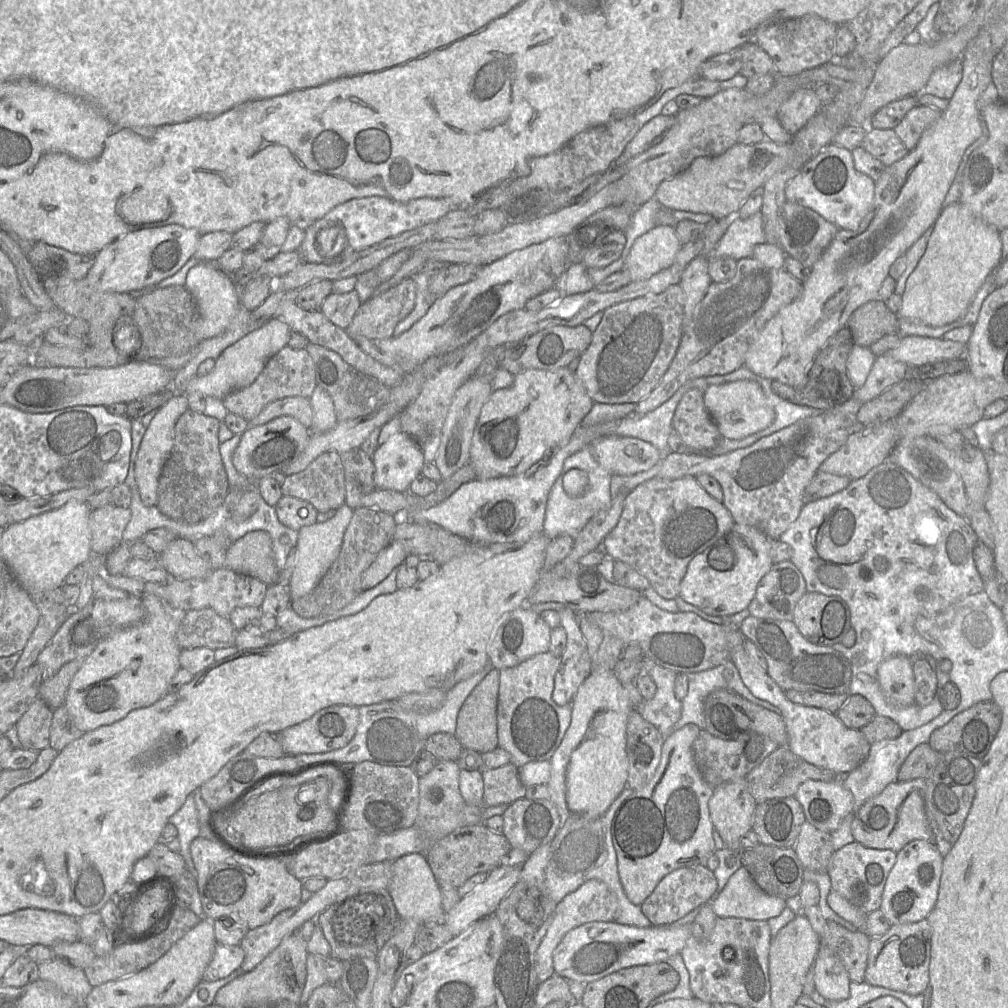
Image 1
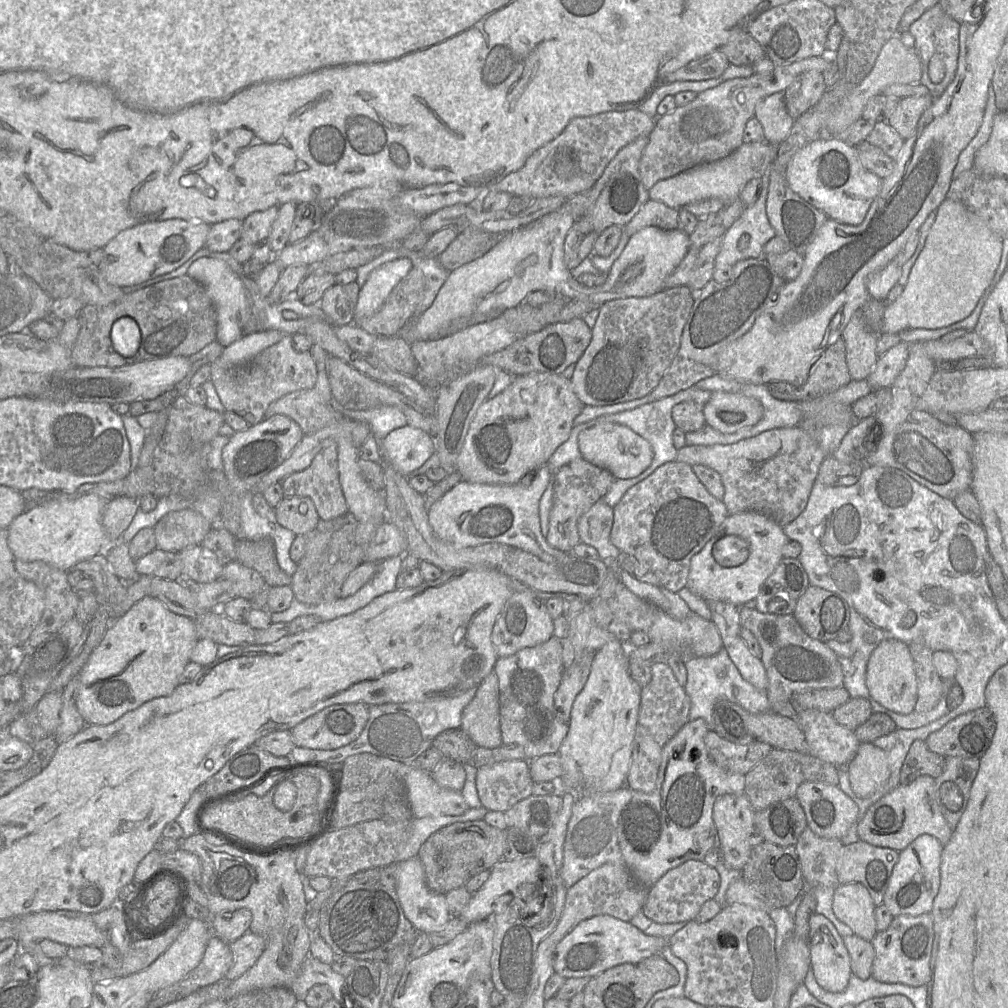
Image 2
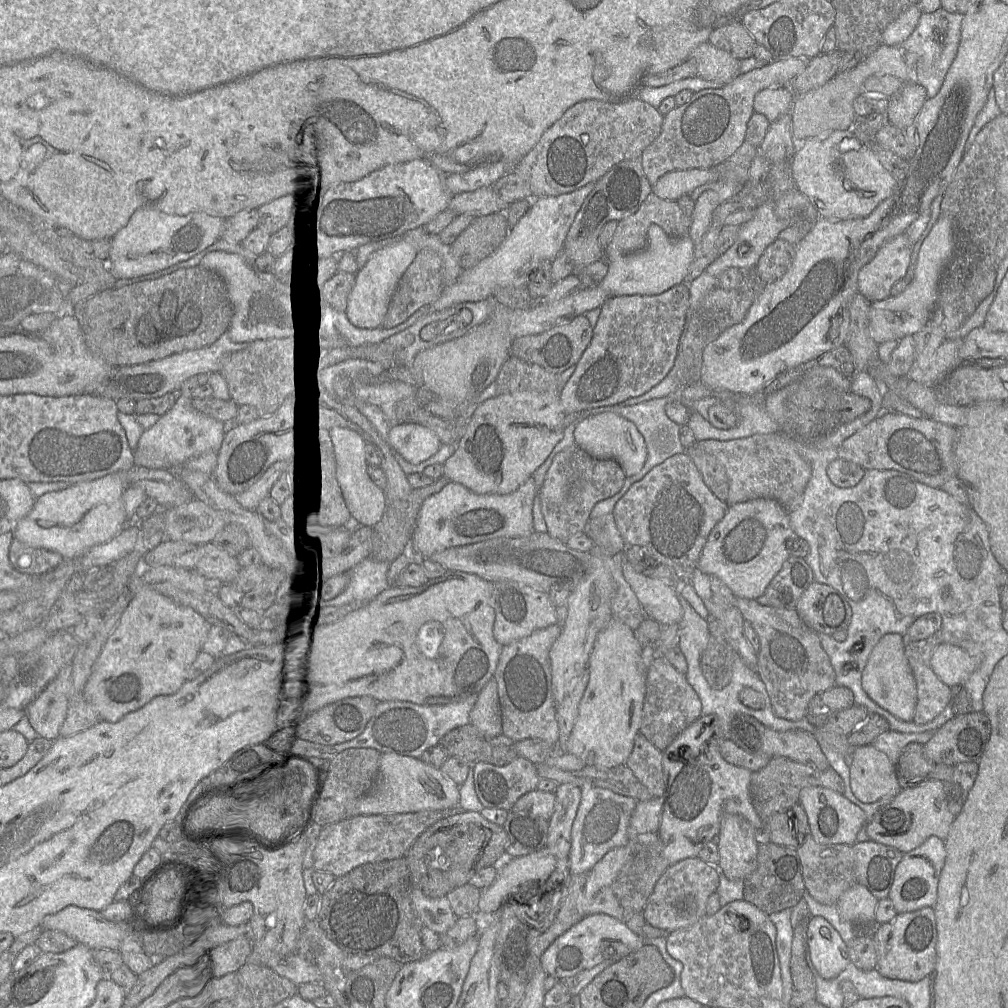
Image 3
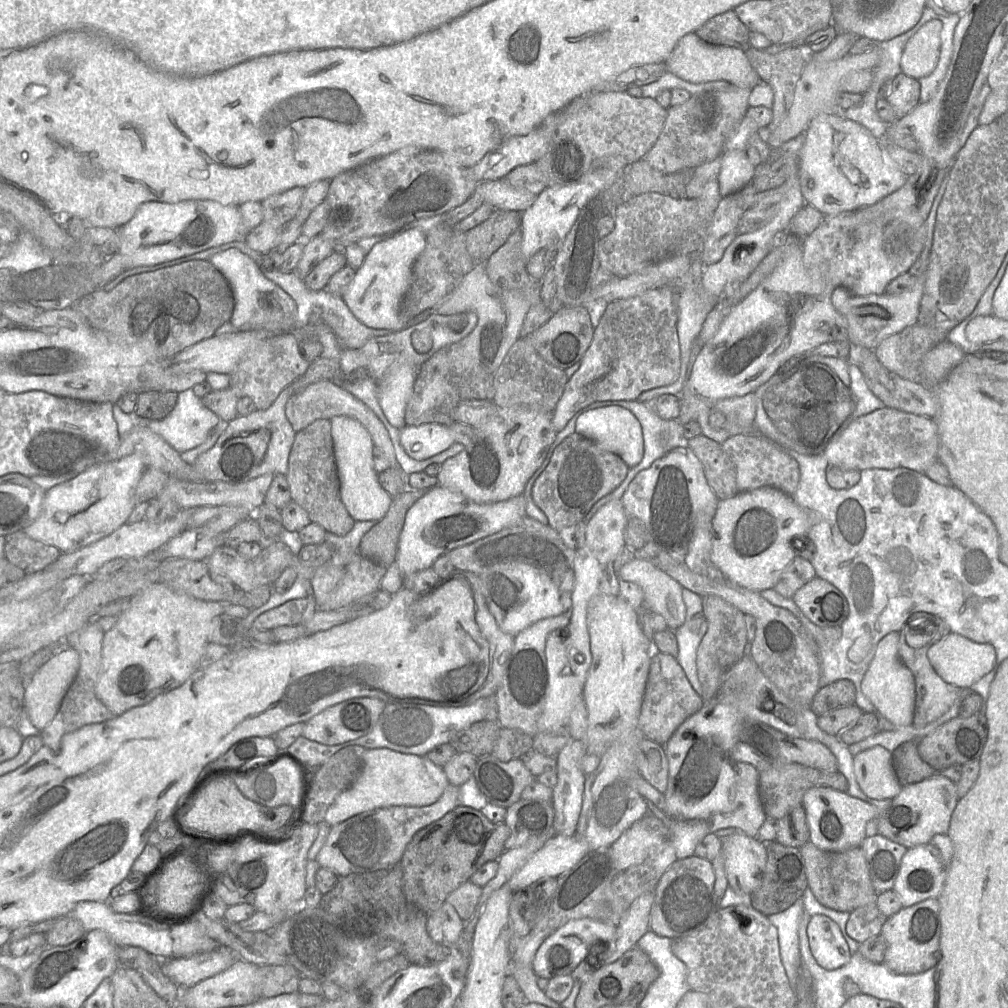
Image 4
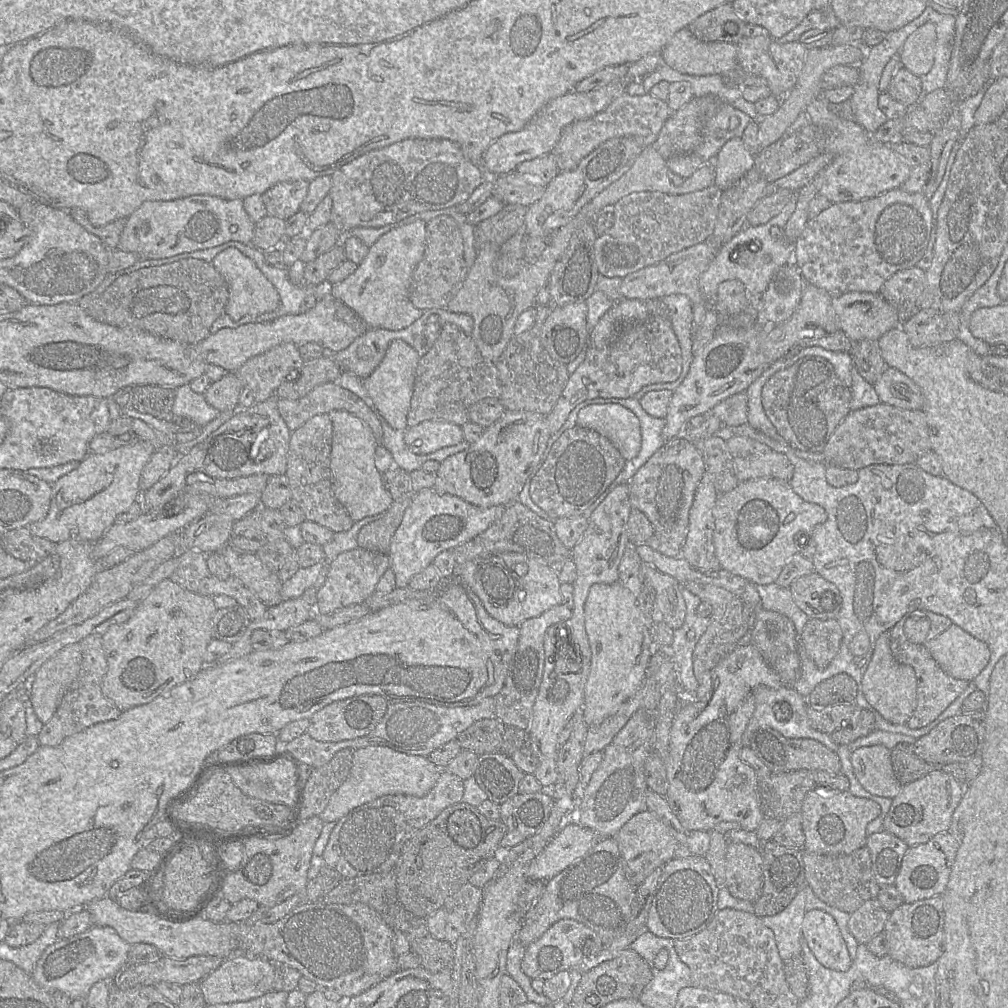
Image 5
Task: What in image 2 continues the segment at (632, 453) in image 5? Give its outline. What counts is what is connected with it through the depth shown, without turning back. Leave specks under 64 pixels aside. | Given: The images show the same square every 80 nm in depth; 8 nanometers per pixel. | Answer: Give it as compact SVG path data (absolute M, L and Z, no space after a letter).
M611 422L600 423L581 431L578 445L585 460L608 470L615 479L631 479L640 475L653 459L652 447L646 439L625 425Z

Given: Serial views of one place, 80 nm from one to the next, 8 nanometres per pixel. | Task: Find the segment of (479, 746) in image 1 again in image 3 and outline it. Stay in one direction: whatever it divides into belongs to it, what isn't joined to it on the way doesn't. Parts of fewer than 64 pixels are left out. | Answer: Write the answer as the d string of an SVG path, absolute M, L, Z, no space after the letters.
M494 677L479 692L477 701L470 712L470 724L475 726L486 740L502 734L501 708Z

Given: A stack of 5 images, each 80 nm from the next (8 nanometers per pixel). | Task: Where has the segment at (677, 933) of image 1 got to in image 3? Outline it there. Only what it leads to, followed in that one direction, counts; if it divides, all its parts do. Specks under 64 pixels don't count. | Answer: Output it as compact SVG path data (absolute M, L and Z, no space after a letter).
M593 914L584 917L555 939L541 955L540 963L548 976L564 980L604 960L619 961L645 944L645 938L630 930L624 922L606 914Z

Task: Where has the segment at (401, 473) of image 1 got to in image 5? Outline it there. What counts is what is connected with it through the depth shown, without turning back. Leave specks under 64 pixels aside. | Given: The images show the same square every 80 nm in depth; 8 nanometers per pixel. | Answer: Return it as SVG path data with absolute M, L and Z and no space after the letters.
M426 420L405 430L404 441L415 454L433 453L464 441L461 426L444 420Z

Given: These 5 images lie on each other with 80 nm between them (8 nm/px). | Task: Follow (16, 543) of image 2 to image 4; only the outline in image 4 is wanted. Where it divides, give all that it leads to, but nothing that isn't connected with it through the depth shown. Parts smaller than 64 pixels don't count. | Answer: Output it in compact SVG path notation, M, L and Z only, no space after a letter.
M137 452L89 467L75 477L47 490L41 514L23 531L34 540L55 546L62 553L70 553L108 536L127 523L128 516L136 504L136 486L145 468L145 461Z

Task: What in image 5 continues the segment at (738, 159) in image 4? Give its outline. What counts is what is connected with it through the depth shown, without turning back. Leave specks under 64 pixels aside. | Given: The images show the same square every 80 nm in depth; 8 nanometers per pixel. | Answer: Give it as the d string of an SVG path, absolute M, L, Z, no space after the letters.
M742 137L727 141L718 153L715 168L715 184L727 190L751 168L754 167L755 156L744 145Z

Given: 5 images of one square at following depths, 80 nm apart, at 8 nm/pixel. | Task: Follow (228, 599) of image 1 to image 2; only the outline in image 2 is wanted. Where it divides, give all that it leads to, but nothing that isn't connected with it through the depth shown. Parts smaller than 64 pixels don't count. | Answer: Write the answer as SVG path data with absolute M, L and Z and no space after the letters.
M236 559L224 565L221 578L235 583L235 597L242 597L249 601L265 584L264 579L256 570L244 566Z

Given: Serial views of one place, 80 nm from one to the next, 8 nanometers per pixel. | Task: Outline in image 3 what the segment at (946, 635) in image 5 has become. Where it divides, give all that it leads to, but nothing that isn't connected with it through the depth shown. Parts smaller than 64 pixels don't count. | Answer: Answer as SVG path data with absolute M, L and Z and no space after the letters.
M949 643L939 644L930 662L933 672L949 687L963 686L978 667L974 657L959 646Z

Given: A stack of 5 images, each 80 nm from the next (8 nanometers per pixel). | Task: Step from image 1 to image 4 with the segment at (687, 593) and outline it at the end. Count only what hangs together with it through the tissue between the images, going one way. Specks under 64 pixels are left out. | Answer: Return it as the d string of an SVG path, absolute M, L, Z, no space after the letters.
M761 487L746 492L738 492L735 496L720 500L712 520L711 561L721 570L725 578L748 590L761 592L773 588L780 574L803 548L801 538L807 538L814 523L818 522L818 514L798 505L792 495L773 487Z

